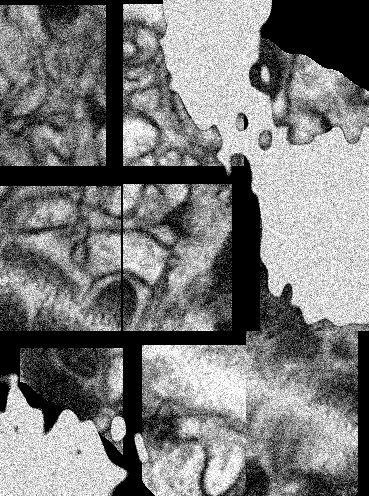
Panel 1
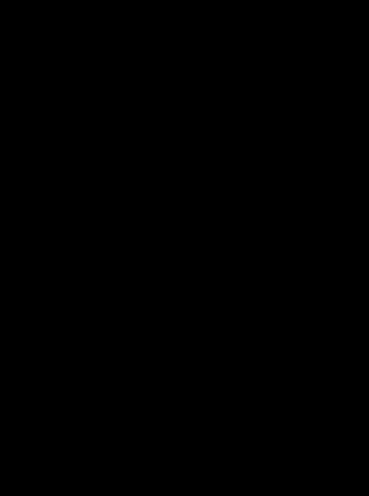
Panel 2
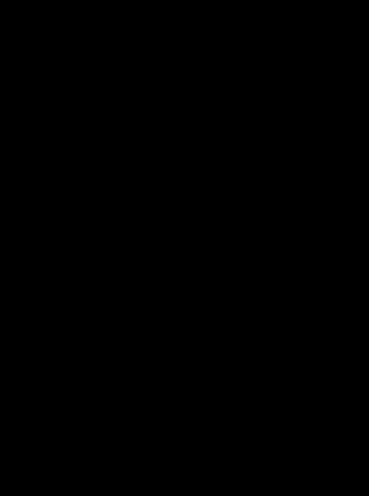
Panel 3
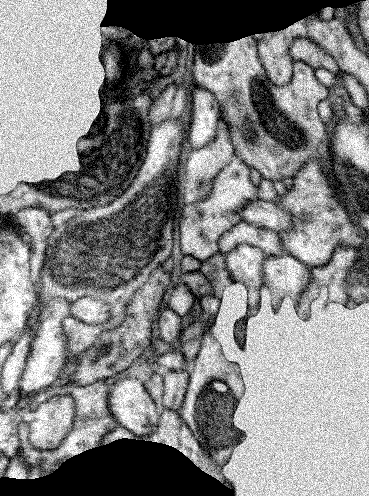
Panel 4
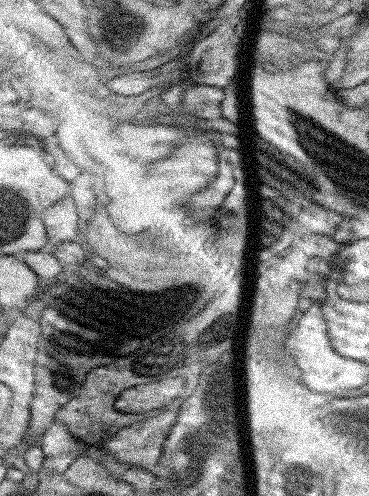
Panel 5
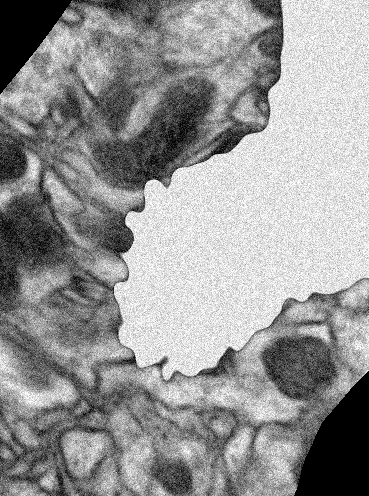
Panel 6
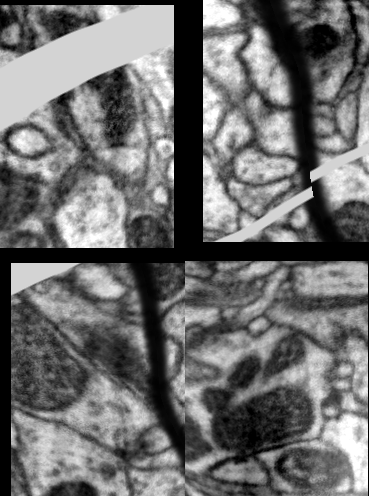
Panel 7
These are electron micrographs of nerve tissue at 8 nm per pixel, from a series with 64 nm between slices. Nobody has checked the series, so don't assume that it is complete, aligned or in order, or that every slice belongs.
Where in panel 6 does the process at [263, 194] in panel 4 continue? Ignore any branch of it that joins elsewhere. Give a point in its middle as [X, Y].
[93, 291]

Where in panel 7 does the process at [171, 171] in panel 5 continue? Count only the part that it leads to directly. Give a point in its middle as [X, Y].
[252, 167]

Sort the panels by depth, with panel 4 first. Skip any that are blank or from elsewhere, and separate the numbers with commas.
4, 6, 7, 1, 5

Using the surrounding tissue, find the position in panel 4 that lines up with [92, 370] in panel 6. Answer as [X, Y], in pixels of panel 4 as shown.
[351, 239]

